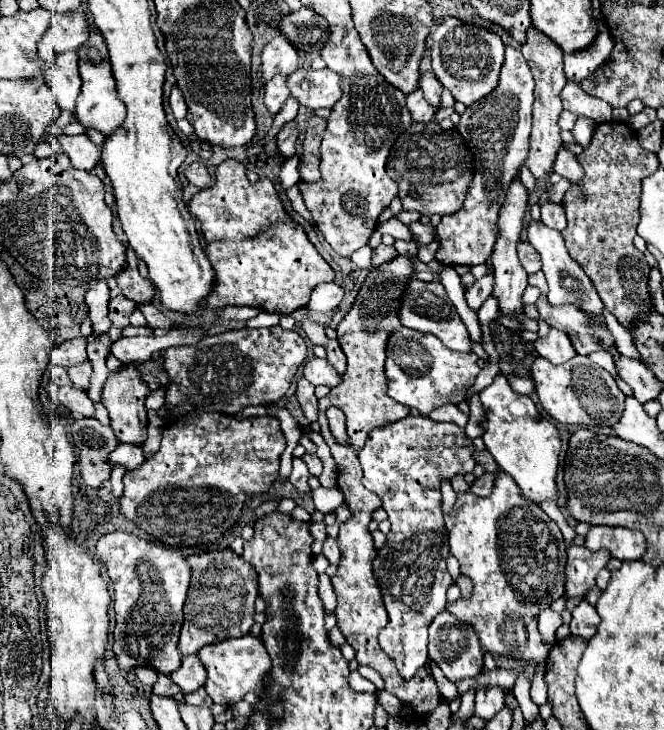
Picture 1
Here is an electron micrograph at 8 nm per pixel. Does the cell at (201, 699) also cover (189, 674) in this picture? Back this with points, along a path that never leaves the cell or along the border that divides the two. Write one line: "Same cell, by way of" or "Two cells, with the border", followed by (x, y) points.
Two cells, with the border (183, 695), (194, 693), (197, 689), (204, 688)

